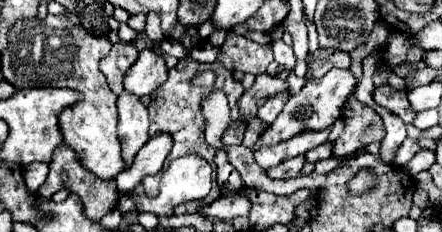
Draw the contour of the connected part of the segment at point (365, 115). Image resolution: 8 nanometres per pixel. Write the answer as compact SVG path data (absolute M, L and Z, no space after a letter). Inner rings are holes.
M350 96L346 102L346 130L340 134L332 148L332 158L344 158L372 142L382 142L382 120L376 120L376 112L372 108L360 106L360 102Z

